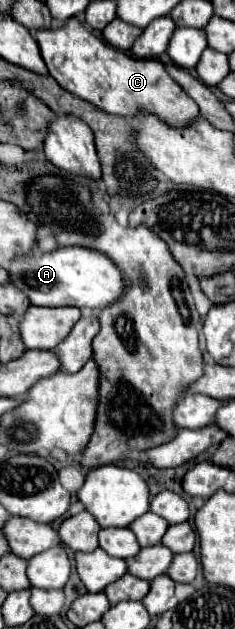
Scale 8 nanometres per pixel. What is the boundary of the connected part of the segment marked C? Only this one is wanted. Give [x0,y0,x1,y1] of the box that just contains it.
[34,17,198,125]

